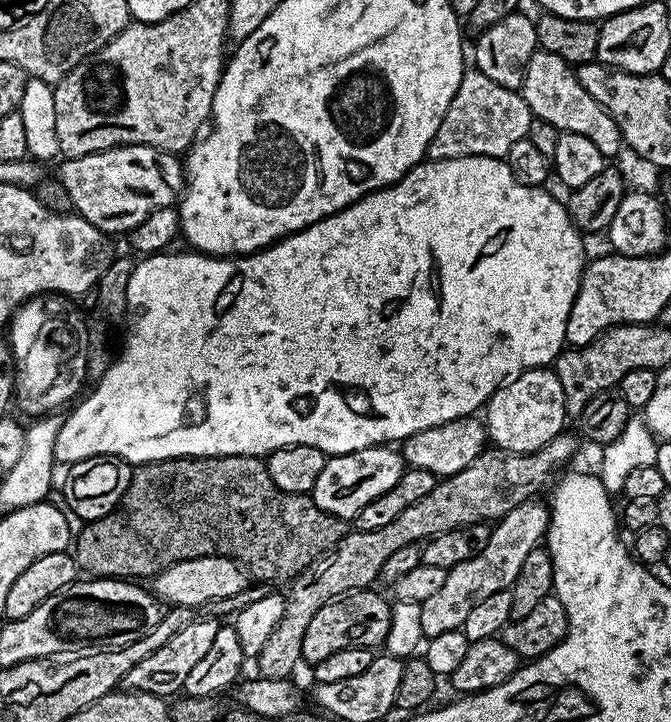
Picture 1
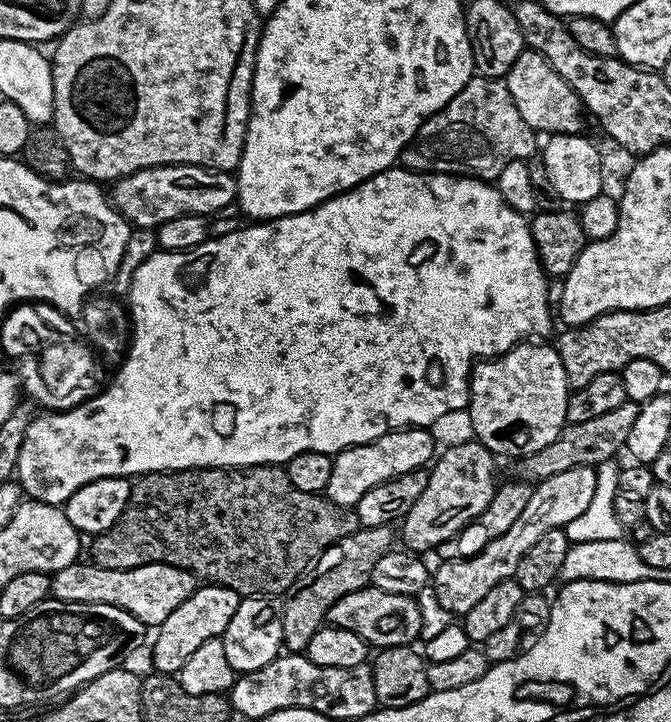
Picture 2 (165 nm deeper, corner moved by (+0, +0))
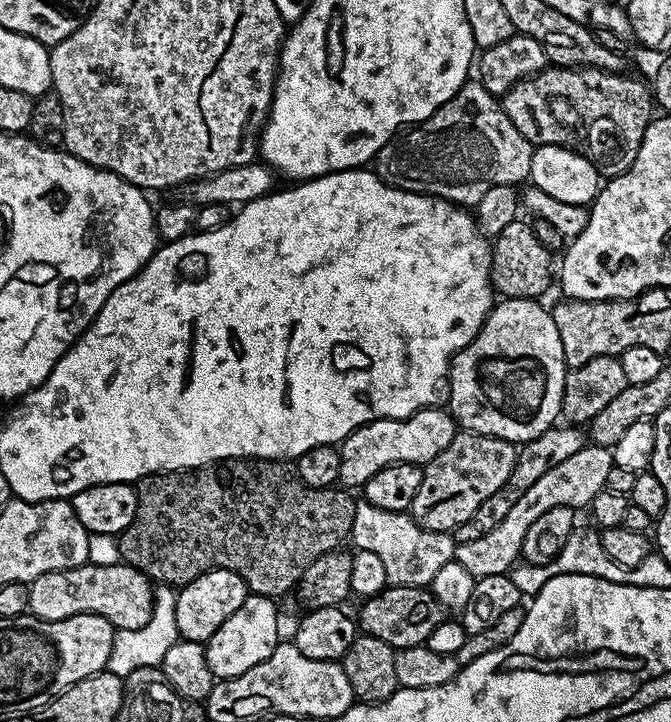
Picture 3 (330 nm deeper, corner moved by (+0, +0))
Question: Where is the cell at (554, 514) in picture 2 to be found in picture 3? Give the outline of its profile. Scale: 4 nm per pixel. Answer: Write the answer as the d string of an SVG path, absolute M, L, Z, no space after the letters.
M589 443L578 454L570 454L566 462L558 462L518 502L514 502L510 514L490 530L490 534L484 535L483 538L474 538L474 542L462 542L456 546L454 559L474 577L489 576L490 574L505 574L521 559L520 551L522 550L522 538L526 538L526 530L537 520L541 514L546 514L546 510L554 510L554 506L566 506L577 510L583 509L582 506L591 505L594 494L605 491L604 483L606 474L610 474L613 467L612 450L603 448L594 443Z

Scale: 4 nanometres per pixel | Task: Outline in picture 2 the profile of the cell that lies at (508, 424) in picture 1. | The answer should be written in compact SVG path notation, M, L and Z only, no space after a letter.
M521 342L509 352L503 352L501 356L485 358L472 366L472 375L468 378L468 407L466 409L468 420L472 423L471 435L480 443L485 444L497 457L512 456L511 458L519 458L534 454L538 450L542 450L542 446L550 446L550 442L554 442L554 438L558 438L558 434L564 428L566 406L570 395L570 389L566 382L566 370L562 370L562 358L557 354L555 347L551 343L544 343L548 342Z

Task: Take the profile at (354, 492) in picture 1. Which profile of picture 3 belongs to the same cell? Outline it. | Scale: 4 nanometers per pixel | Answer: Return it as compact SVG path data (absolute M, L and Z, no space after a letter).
M443 407L420 408L404 420L372 420L363 424L338 445L342 458L340 484L360 490L366 481L378 474L378 470L391 464L428 464L438 454L442 454L446 446L450 446L457 431L458 425L452 419L451 411Z

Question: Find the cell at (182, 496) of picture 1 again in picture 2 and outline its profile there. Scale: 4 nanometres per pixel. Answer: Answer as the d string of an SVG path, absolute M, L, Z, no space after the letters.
M275 464L255 468L183 468L177 472L150 472L133 483L126 510L107 530L91 541L91 563L106 570L130 570L147 564L185 568L209 584L221 584L242 598L279 597L315 564L327 548L359 530L355 508L338 506L327 495L306 494L290 482L287 471Z

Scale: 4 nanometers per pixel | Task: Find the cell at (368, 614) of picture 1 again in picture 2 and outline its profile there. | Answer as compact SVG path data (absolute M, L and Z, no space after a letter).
M374 587L359 588L346 594L330 606L327 623L334 628L354 630L373 649L397 648L399 644L415 645L420 640L421 615L415 599L402 594L390 594Z

